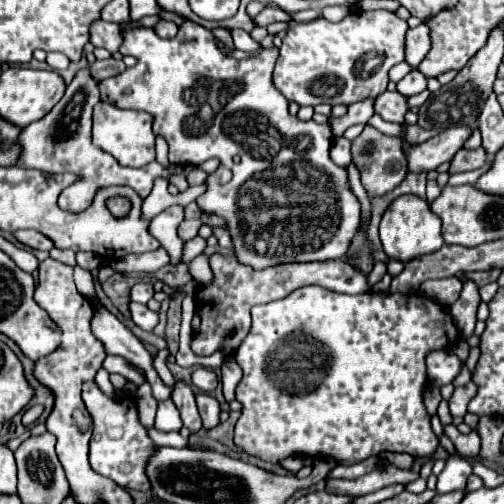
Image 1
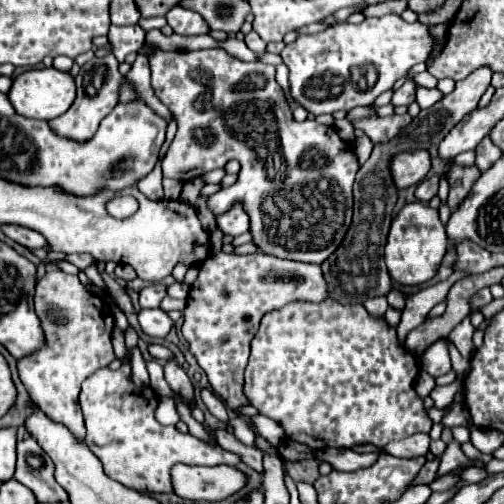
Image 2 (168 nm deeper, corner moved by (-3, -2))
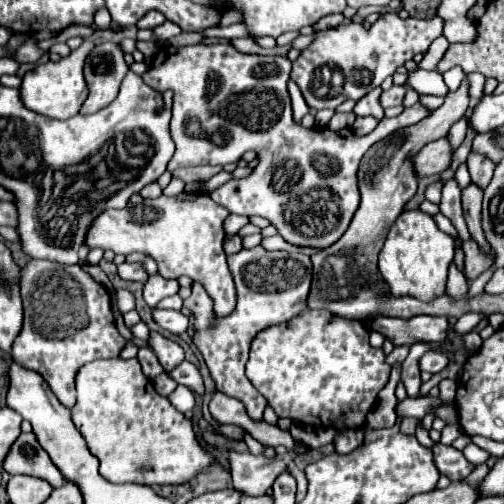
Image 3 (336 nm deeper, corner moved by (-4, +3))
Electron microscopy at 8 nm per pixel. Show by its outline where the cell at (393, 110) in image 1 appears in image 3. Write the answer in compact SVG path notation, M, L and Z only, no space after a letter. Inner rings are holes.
M381 87L370 90L366 96L362 96L362 98L356 102L356 106L354 106L352 112L354 112L356 116L374 116L374 118L382 120L382 118L384 118L384 110L382 110L382 106L380 106L380 102L378 102L380 92L382 91Z

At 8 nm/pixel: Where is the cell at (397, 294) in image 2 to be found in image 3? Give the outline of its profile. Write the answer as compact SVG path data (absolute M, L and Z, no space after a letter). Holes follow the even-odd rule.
M443 379L439 385L439 398L444 402L452 402L455 400L457 383L453 380Z

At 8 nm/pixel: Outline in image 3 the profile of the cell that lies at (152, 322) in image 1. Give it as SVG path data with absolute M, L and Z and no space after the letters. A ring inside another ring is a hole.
M152 310L152 314L154 314L154 320L164 328L164 330L168 330L168 332L172 332L172 334L176 334L176 336L180 336L180 334L184 334L186 330L188 330L188 316L184 316L182 312L176 312L176 310Z

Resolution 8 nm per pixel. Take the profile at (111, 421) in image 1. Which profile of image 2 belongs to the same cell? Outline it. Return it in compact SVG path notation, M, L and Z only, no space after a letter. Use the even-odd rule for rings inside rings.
M121 365L121 369L111 371L111 369L99 369L91 377L83 381L81 395L79 395L81 411L85 417L85 427L87 427L87 445L91 453L103 463L105 473L141 493L171 493L171 477L169 469L175 463L187 463L187 465L237 465L240 457L229 451L225 451L219 445L211 445L207 441L201 441L189 433L179 433L175 427L163 427L155 419L155 409L157 409L157 393L151 387L135 387L131 381L131 367Z

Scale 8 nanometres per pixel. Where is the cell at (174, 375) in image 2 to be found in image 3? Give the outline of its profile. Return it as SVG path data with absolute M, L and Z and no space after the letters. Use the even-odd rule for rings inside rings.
M150 332L148 346L154 350L154 354L158 356L158 360L160 360L160 364L164 366L166 372L170 372L172 368L176 368L176 366L184 360L184 350L182 350L182 346L176 344L174 340L162 336L160 332Z

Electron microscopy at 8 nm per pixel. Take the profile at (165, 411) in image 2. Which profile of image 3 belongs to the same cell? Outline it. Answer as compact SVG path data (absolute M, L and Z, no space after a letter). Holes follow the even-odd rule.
M178 386L170 396L170 402L174 408L178 408L180 412L188 412L194 408L194 394L190 392L190 388L182 388Z

